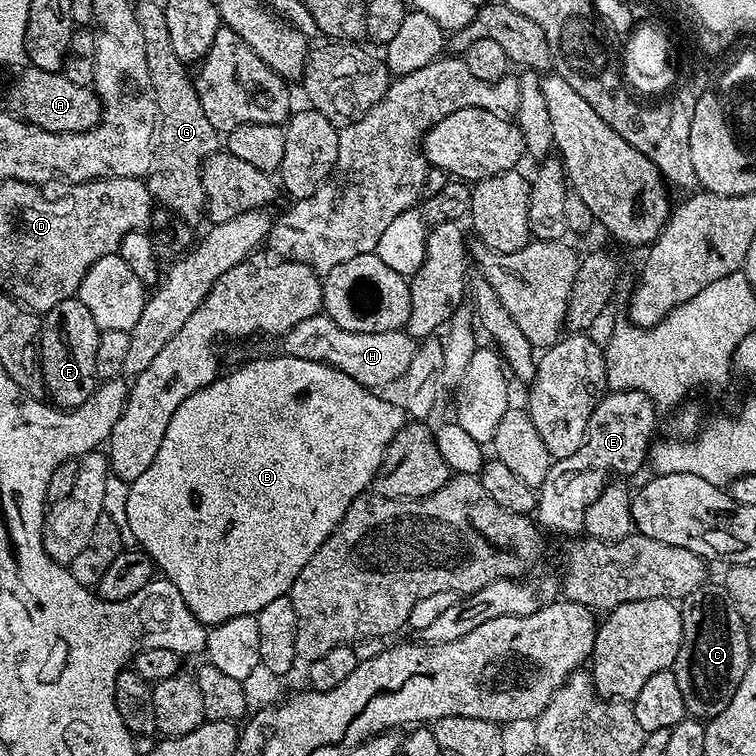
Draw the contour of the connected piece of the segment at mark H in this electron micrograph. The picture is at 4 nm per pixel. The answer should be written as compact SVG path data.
M327 314L311 316L306 318L306 322L298 322L298 326L284 333L282 343L283 355L329 364L330 367L350 374L350 378L373 390L384 390L380 388L402 379L403 376L405 379L409 375L418 345L404 330L374 334L342 330L342 326L338 326L338 322L331 320Z

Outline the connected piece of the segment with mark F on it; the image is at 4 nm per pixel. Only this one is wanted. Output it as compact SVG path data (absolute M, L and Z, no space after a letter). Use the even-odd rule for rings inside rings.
M79 298L58 302L58 306L43 313L40 321L40 369L44 375L44 391L49 397L52 395L51 403L55 407L79 410L91 401L98 387L94 354L98 351L101 331Z

